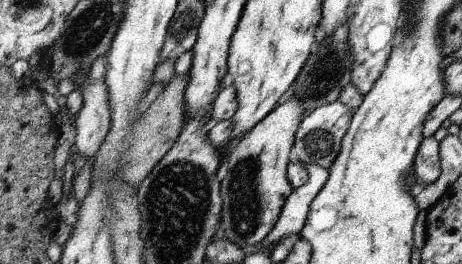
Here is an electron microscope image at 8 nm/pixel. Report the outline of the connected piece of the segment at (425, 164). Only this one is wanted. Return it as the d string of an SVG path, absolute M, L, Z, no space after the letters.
M433 136L423 139L415 154L414 170L416 183L420 186L434 184L442 172L442 163L440 162L440 143Z

